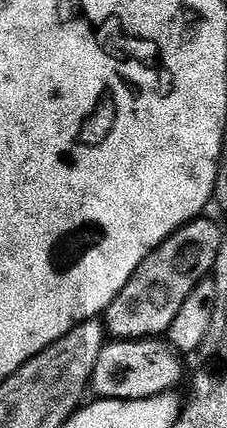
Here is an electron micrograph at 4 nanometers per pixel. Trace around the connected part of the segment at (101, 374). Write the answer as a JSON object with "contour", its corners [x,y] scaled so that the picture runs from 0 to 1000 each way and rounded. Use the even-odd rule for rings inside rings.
{"contour":[[[476,794],[454,808],[445,832],[427,839],[427,857],[410,857],[410,876],[392,902],[423,930],[463,937],[599,937],[656,932],[714,918],[784,911],[806,890],[806,853],[793,827],[775,825],[731,794],[656,797],[515,797]]]}

